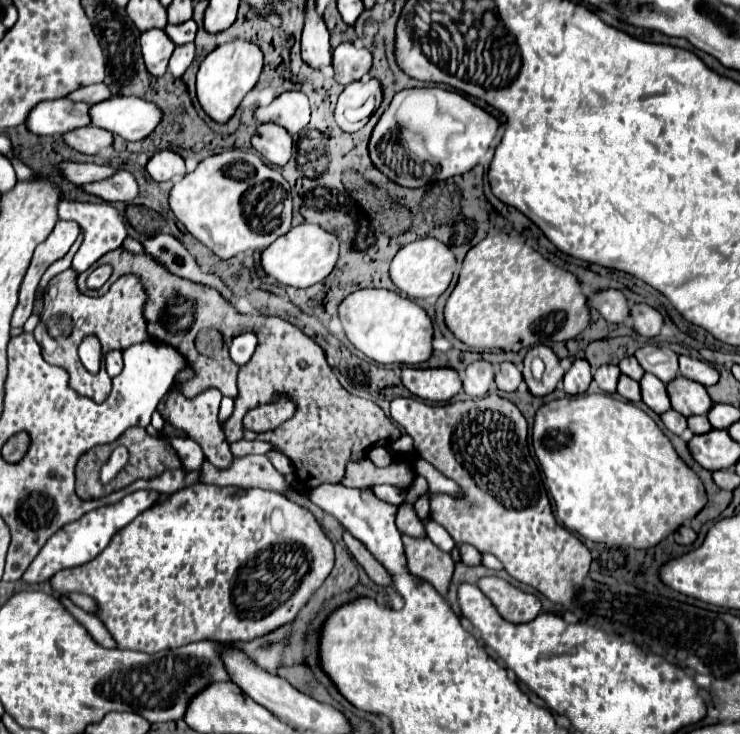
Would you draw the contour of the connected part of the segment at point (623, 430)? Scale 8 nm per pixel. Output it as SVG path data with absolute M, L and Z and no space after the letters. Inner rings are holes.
M584 393L584 395L574 397L574 399L556 399L556 401L550 401L550 403L542 405L536 411L534 427L532 427L532 445L534 445L534 453L536 453L538 461L540 461L540 465L544 469L544 475L546 475L548 495L554 501L556 519L568 531L572 531L572 533L576 533L576 535L580 535L584 539L596 541L596 543L608 543L608 545L620 545L620 547L624 545L624 547L632 547L632 549L650 549L650 547L658 545L662 539L666 539L670 533L678 531L686 521L692 521L706 507L706 503L708 503L708 495L706 495L702 479L678 457L678 453L672 447L670 439L652 421L652 417L648 417L640 407L636 407L630 401L622 401L622 399L604 395L604 393L598 393L598 395Z

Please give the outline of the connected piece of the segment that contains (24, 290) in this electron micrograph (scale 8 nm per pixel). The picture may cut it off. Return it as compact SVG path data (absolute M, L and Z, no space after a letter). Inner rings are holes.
M58 220L54 231L48 235L48 239L36 247L30 269L22 281L22 287L20 287L20 301L18 301L14 315L12 315L12 327L22 327L26 323L26 319L30 317L38 281L44 275L44 271L54 261L62 259L74 243L75 227L77 227L75 221Z

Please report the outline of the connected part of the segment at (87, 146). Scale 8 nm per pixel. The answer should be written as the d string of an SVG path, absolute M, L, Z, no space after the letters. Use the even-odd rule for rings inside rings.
M86 127L70 131L62 139L66 141L66 145L70 145L76 151L86 153L86 155L96 155L100 149L112 147L112 143L114 143L110 131L104 131L104 129L86 129Z

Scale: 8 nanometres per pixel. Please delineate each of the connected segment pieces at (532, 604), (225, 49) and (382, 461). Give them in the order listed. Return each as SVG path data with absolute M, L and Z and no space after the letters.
M484 577L478 587L496 605L500 615L512 623L532 621L540 613L540 601L532 593L524 593L498 577Z
M234 39L230 43L224 43L216 47L198 69L198 81L196 81L196 93L202 109L216 121L226 123L234 111L238 109L244 95L256 85L262 71L262 51L256 43L248 39Z
M374 447L374 449L368 453L368 457L370 457L378 467L386 467L386 465L392 463L392 455L390 455L390 451L384 449L384 447Z

